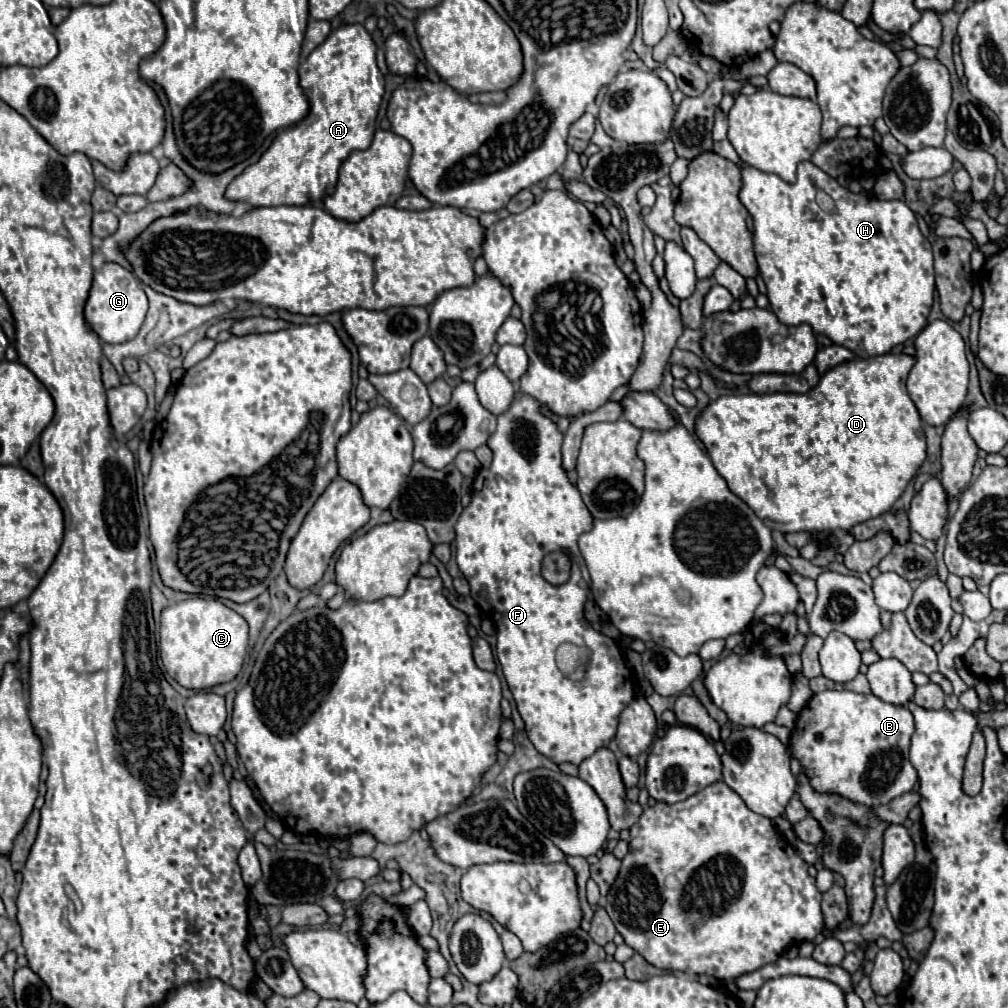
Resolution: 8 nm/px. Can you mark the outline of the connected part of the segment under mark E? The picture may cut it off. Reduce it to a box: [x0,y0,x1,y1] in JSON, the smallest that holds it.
[605,782,823,980]

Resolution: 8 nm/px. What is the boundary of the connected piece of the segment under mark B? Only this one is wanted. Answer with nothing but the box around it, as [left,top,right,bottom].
[789,690,917,808]

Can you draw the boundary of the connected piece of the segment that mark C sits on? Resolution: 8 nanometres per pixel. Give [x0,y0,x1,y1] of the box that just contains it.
[159,598,247,690]

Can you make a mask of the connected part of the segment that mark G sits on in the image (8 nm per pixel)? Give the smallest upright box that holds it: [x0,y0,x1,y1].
[85,262,147,344]

